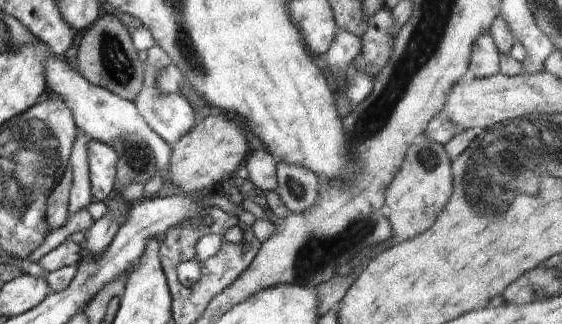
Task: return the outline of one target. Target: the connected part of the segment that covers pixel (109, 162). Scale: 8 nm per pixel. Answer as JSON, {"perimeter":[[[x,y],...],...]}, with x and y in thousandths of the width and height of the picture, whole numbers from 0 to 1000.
{"perimeter":[[[176,435],[157,438],[158,543],[164,602],[178,620],[210,583],[206,562],[206,506],[210,481],[198,444]]]}

